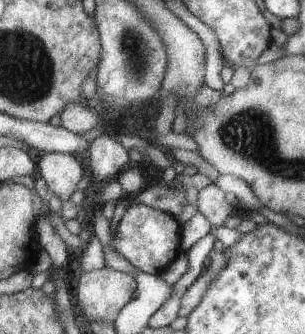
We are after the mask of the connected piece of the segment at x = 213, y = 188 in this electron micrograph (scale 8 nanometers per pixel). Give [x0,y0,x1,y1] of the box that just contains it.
[197,183,232,228]

